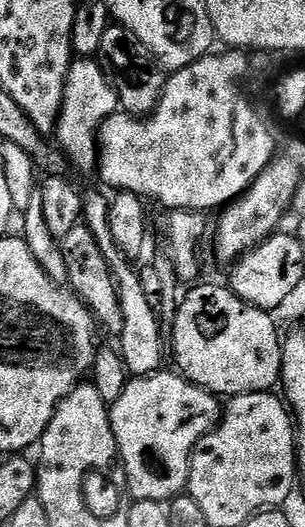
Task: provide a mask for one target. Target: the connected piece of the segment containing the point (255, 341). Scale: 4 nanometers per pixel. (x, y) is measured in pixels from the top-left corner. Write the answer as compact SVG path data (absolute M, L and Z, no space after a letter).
M201 283L191 286L181 296L178 311L174 314L172 326L174 326L175 365L173 366L188 382L219 397L233 397L261 391L273 392L282 378L283 340L283 336L278 335L280 327L273 314L248 305L243 299L236 297L236 293L230 290L229 286Z

